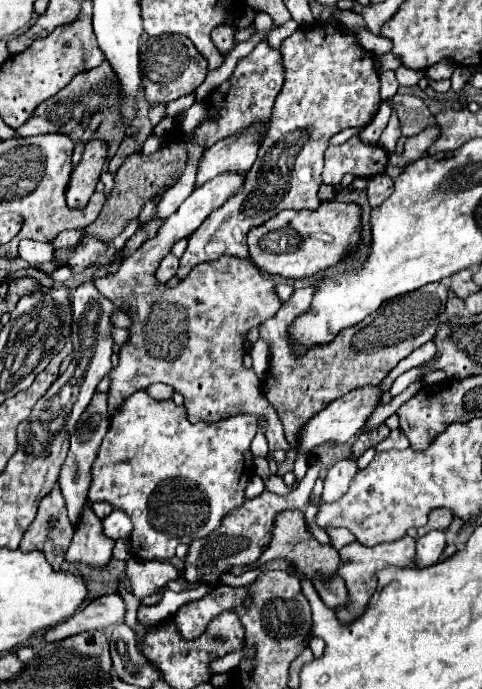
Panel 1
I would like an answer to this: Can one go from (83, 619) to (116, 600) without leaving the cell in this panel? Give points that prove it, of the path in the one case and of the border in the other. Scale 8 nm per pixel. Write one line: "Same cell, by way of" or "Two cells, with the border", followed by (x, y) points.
Same cell, by way of (100, 620)

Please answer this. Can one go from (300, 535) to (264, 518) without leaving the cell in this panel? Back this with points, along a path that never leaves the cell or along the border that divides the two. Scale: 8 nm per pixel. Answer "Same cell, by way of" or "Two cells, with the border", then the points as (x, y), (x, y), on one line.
Two cells, with the border (256, 566), (257, 561), (261, 559), (266, 548), (269, 548), (274, 518), (280, 512), (286, 510), (298, 509), (304, 512)

